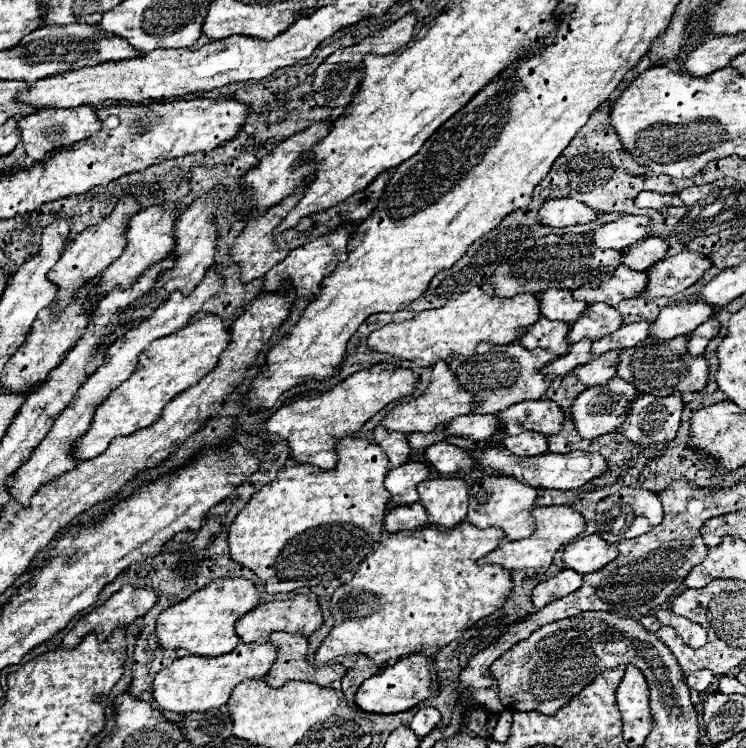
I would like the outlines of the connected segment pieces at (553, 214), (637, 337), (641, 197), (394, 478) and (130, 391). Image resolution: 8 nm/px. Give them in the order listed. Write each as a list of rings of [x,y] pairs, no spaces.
[[[556,198],[546,202],[540,212],[538,212],[538,220],[546,226],[554,226],[554,228],[564,228],[564,226],[572,226],[572,224],[588,224],[592,220],[596,220],[598,212],[588,208],[586,204],[572,200],[572,198]]]
[[[642,320],[642,322],[622,326],[616,334],[596,340],[592,344],[592,354],[600,356],[610,350],[626,350],[626,348],[632,348],[632,346],[644,342],[650,336],[650,324],[652,324],[650,320]]]
[[[640,192],[636,198],[638,208],[652,208],[652,210],[666,210],[670,206],[680,206],[680,198],[676,194],[660,194],[660,192]]]
[[[408,462],[388,472],[386,490],[392,494],[392,504],[414,504],[418,502],[416,486],[430,476],[430,468],[424,462]]]
[[[210,314],[198,320],[196,324],[188,324],[186,328],[148,344],[148,348],[140,354],[136,372],[132,372],[132,376],[124,384],[116,386],[108,394],[104,404],[96,408],[92,416],[92,428],[88,428],[88,434],[84,434],[78,440],[76,448],[72,448],[72,456],[76,456],[78,460],[96,458],[108,448],[112,438],[128,436],[136,430],[154,424],[172,398],[176,398],[186,388],[194,386],[210,370],[214,370],[218,356],[228,346],[228,342],[230,330],[224,328],[218,316]]]

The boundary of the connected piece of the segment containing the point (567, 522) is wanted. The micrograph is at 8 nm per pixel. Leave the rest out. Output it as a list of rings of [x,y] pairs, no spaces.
[[[542,506],[542,508],[534,508],[532,516],[536,518],[536,532],[530,538],[506,542],[506,544],[498,546],[494,552],[490,552],[488,556],[484,556],[482,560],[478,560],[478,564],[500,564],[506,570],[548,568],[552,564],[554,554],[562,546],[566,546],[574,538],[578,538],[584,532],[584,528],[586,528],[584,516],[580,512],[576,512],[576,510],[572,510],[570,506]]]

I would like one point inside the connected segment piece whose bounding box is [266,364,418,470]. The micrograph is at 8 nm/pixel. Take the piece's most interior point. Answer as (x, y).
(312, 425)

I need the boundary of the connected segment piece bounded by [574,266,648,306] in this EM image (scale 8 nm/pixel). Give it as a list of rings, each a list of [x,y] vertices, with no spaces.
[[[620,266],[608,280],[600,282],[600,286],[586,284],[584,288],[574,290],[574,298],[586,304],[604,302],[608,306],[616,306],[626,298],[636,298],[644,292],[644,284],[648,284],[646,272],[634,272],[626,266]]]

